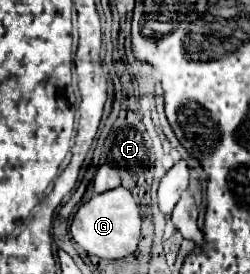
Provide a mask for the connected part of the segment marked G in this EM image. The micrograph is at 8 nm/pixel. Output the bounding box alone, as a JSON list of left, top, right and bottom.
[71,186,141,258]

